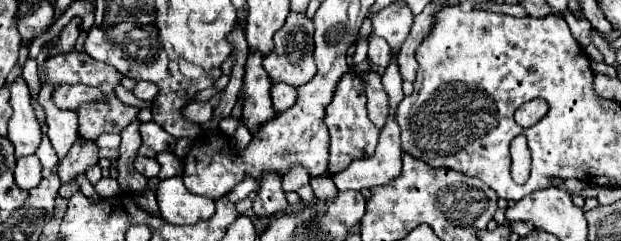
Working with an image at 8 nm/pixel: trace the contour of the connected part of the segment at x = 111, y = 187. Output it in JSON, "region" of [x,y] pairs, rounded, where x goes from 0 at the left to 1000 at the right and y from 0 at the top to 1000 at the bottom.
{"region":[[[164,739],[151,780],[155,780],[155,797],[158,797],[161,822],[180,822],[180,813],[187,813],[193,797],[190,755],[180,747],[180,739]]]}

